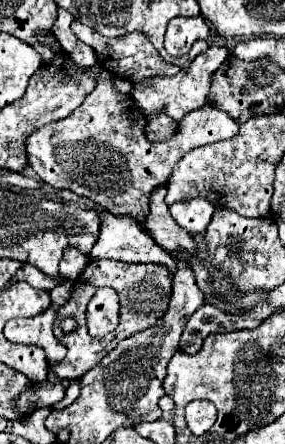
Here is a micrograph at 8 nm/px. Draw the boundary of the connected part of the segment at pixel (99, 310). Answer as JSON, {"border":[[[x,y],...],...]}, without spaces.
{"border":[[[109,287],[96,291],[87,305],[87,326],[91,337],[105,337],[119,323],[119,299]]]}

